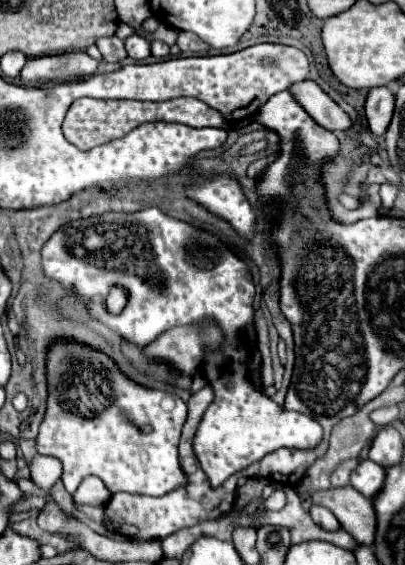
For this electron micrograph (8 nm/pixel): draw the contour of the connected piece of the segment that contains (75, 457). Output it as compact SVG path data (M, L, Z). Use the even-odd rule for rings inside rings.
M73 340L73 354L47 354L49 370L49 406L45 410L37 452L57 456L63 462L63 484L69 494L75 494L77 486L87 476L103 480L111 494L127 492L141 496L163 496L171 490L187 486L187 476L179 466L179 436L187 416L187 404L167 390L147 388L125 376L119 366L107 354Z

